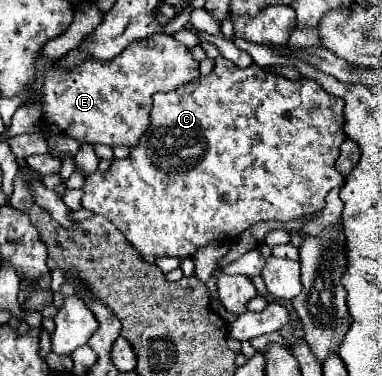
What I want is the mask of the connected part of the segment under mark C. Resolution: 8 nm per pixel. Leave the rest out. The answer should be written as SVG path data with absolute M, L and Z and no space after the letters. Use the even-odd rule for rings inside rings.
M219 57L215 59L215 71L209 77L201 77L195 83L177 87L167 93L155 93L153 95L153 111L151 111L151 125L145 131L145 135L139 139L137 147L131 149L127 159L113 161L109 171L101 173L97 171L85 181L85 195L83 195L83 207L107 217L125 237L129 243L135 245L135 249L143 255L145 261L155 263L157 257L193 257L195 251L203 245L207 245L213 239L233 239L251 225L259 221L291 221L307 213L321 211L325 207L325 197L333 187L343 185L343 175L337 173L335 161L339 157L339 145L347 139L343 131L343 101L335 95L329 95L321 85L317 85L313 79L305 81L289 81L283 75L275 75L271 71L265 71L259 65L251 65L247 69L235 67L235 63Z

